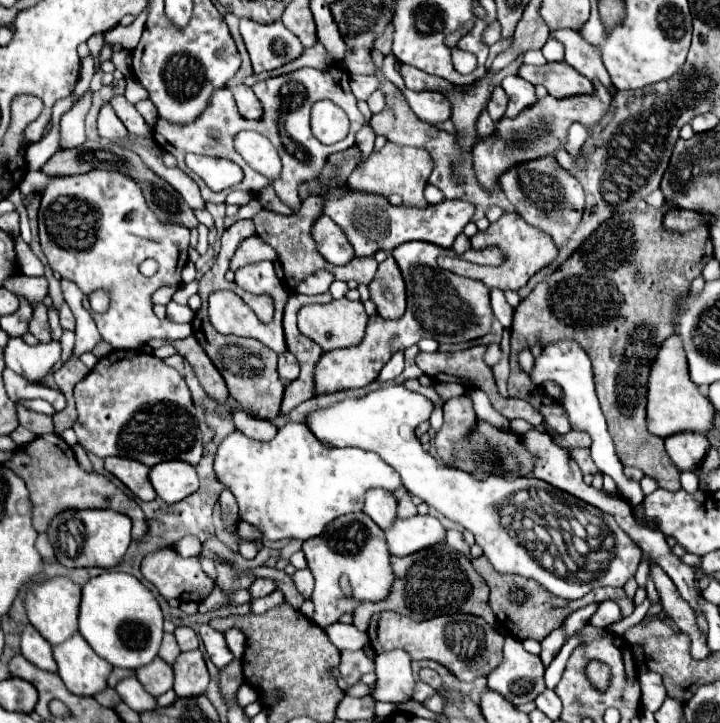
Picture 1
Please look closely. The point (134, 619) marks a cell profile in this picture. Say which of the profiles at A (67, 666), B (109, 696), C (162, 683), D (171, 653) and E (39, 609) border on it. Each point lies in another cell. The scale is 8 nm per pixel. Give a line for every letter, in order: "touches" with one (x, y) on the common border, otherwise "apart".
A: touches (95, 651)
B: apart
C: touches (147, 664)
D: touches (160, 644)
E: touches (79, 610)

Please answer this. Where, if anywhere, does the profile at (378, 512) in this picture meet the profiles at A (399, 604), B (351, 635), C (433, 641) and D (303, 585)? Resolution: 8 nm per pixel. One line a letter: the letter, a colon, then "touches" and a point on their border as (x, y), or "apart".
A: apart
B: apart
C: apart
D: apart

